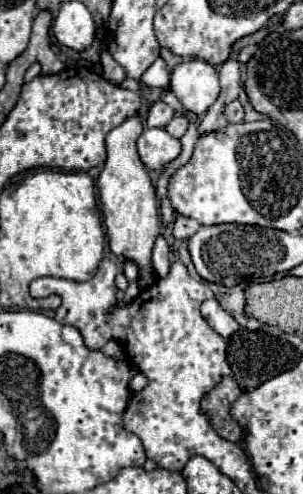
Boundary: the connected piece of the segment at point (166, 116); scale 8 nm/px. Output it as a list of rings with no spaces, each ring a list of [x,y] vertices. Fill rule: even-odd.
[[[158,101],[148,111],[148,127],[166,127],[166,123],[174,117],[172,107],[168,107],[164,101]]]

